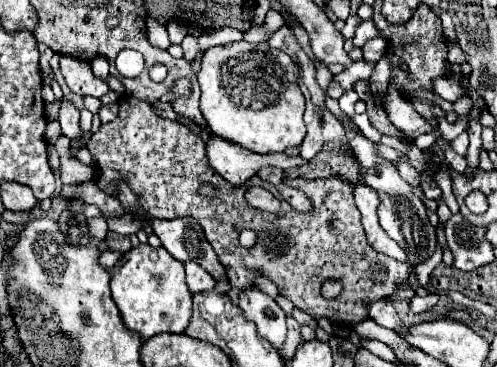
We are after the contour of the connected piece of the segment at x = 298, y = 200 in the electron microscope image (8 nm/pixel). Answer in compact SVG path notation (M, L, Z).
M285 186L285 200L287 200L295 210L301 210L301 212L311 210L311 202L307 200L307 196L305 196L301 190L295 190L295 188Z

